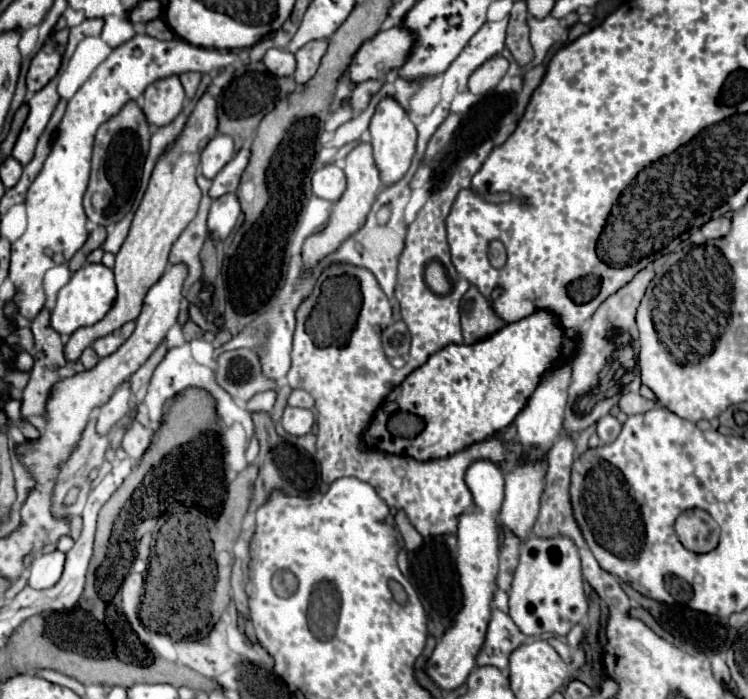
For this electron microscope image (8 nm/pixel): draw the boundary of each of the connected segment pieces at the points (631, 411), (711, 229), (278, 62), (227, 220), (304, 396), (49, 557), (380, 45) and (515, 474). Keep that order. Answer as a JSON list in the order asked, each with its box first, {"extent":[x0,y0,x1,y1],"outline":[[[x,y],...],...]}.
[{"extent":[620,393,654,415],"outline":[[[626,393],[620,399],[620,409],[626,415],[636,415],[636,413],[646,413],[646,411],[654,409],[654,403],[648,401],[648,399],[644,399],[640,393]]]},{"extent":[700,217,730,239],"outline":[[[718,217],[718,219],[710,219],[708,223],[704,223],[700,227],[702,235],[706,239],[716,239],[716,237],[724,237],[730,231],[730,219],[728,217]]]},{"extent":[264,49,296,75],"outline":[[[268,49],[264,55],[264,65],[274,75],[292,75],[296,69],[296,59],[288,49]]]},{"extent":[208,193,242,239],"outline":[[[226,193],[214,199],[210,207],[210,217],[208,217],[208,229],[212,231],[212,237],[226,239],[232,233],[240,211],[242,209],[240,209],[236,193]]]},{"extent":[288,389,314,409],"outline":[[[296,389],[292,391],[292,395],[288,397],[288,405],[290,407],[302,407],[302,409],[312,409],[314,407],[314,399],[310,393],[302,391],[302,389]]]},{"extent":[28,551,64,589],"outline":[[[60,551],[36,555],[30,565],[28,585],[32,589],[54,587],[62,575],[62,567],[64,567],[64,553],[60,553]]]},{"extent":[340,27,414,85],"outline":[[[404,27],[378,31],[354,53],[350,67],[340,77],[340,83],[350,81],[358,85],[368,79],[378,79],[392,67],[400,67],[412,47],[412,41],[414,35],[410,31],[404,31]]]},{"extent":[498,463,544,541],"outline":[[[526,463],[514,465],[508,469],[506,483],[504,483],[504,501],[498,513],[500,523],[526,541],[532,525],[538,517],[540,495],[544,489],[544,463]]]}]

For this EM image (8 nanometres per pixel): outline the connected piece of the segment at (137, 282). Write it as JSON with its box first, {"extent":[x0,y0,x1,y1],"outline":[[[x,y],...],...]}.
{"extent":[66,91,218,361],"outline":[[[204,91],[204,95],[198,99],[194,111],[190,113],[184,129],[176,137],[174,143],[168,145],[168,149],[160,155],[152,177],[150,185],[144,193],[144,199],[134,215],[130,233],[120,247],[116,255],[116,265],[114,265],[114,275],[116,275],[116,285],[118,285],[118,297],[108,311],[108,315],[92,325],[92,327],[82,327],[72,333],[70,341],[66,343],[66,359],[68,361],[78,361],[80,351],[84,347],[90,347],[98,337],[104,337],[116,329],[120,329],[124,323],[134,321],[140,315],[142,301],[148,293],[148,289],[158,283],[158,279],[166,271],[168,263],[168,253],[174,241],[180,237],[180,233],[188,227],[188,223],[196,217],[198,205],[202,191],[196,183],[196,169],[200,163],[200,153],[206,147],[206,143],[216,135],[218,131],[218,105],[216,99],[210,95],[210,91]]]}

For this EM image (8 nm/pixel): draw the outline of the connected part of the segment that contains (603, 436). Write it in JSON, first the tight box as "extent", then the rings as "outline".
{"extent":[598,415,620,443],"outline":[[[606,415],[604,419],[598,421],[598,435],[602,443],[612,443],[612,439],[616,439],[618,433],[620,433],[620,423],[614,415]]]}

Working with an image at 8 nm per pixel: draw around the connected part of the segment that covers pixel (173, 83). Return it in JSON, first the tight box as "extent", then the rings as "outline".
{"extent":[144,75,184,127],"outline":[[[176,75],[150,83],[144,91],[144,113],[148,123],[162,127],[168,125],[184,105],[184,87]]]}

